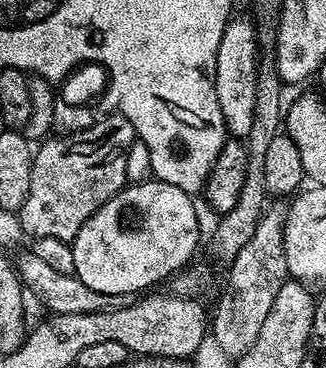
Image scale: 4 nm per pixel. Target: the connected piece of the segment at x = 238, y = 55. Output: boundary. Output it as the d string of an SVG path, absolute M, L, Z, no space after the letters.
M232 17L227 23L223 39L215 61L215 87L217 88L217 104L221 104L221 116L227 125L228 135L235 140L245 140L249 136L249 128L253 128L253 110L257 104L257 72L261 51L257 41L257 26L250 17Z

